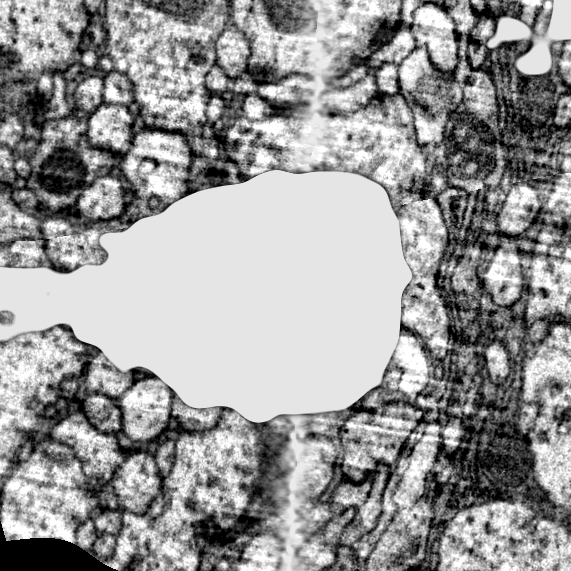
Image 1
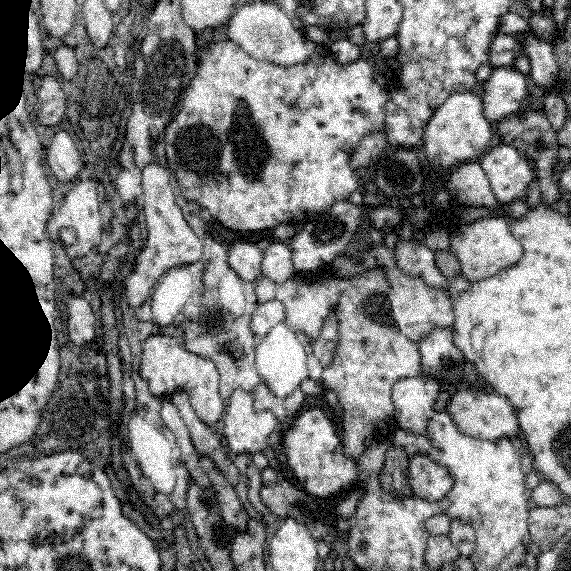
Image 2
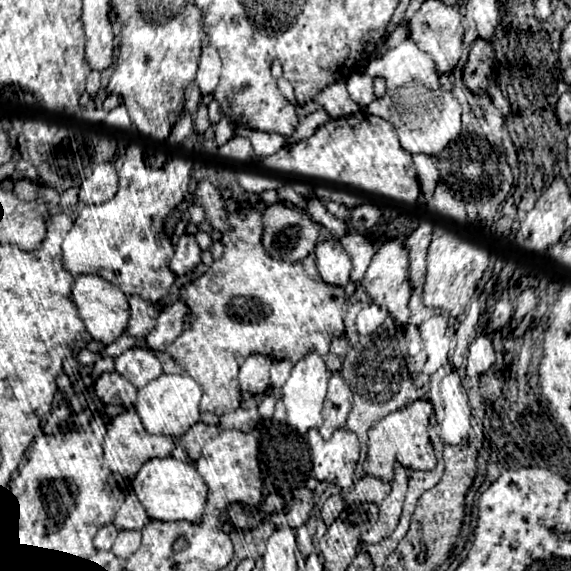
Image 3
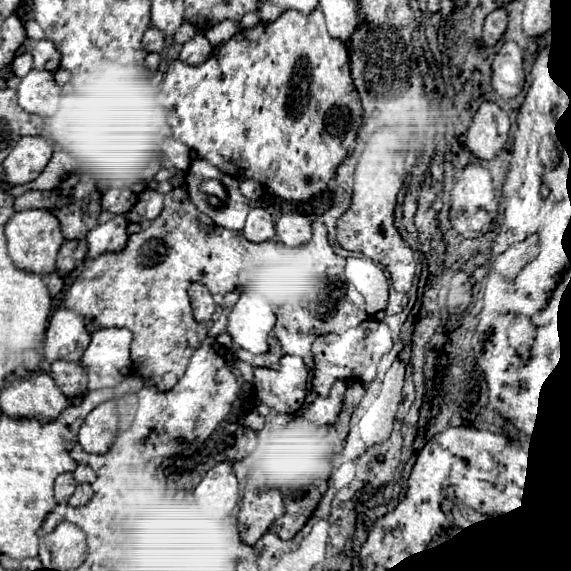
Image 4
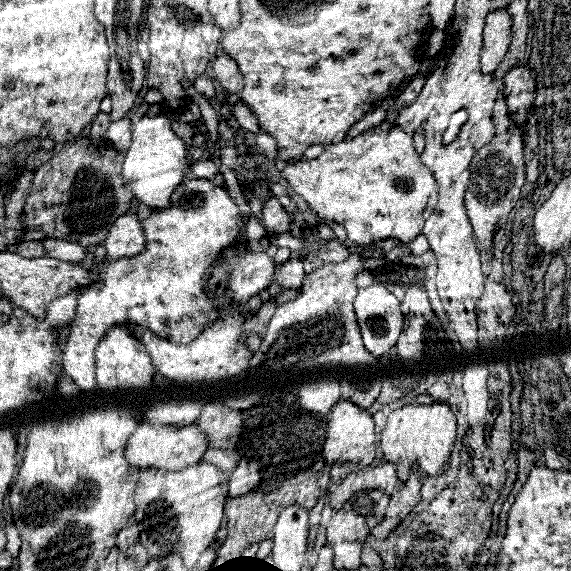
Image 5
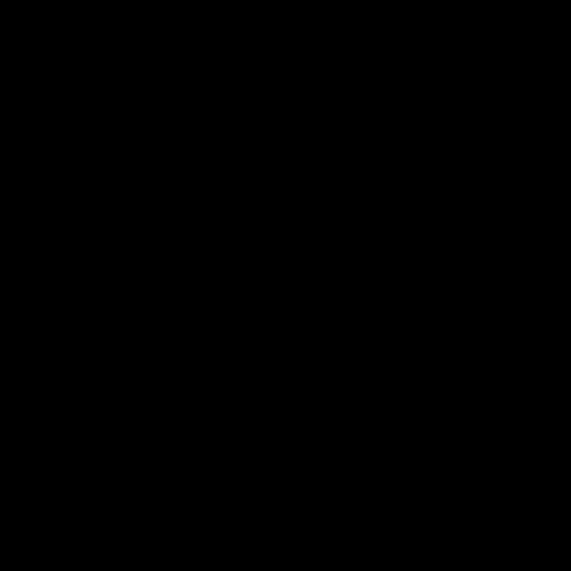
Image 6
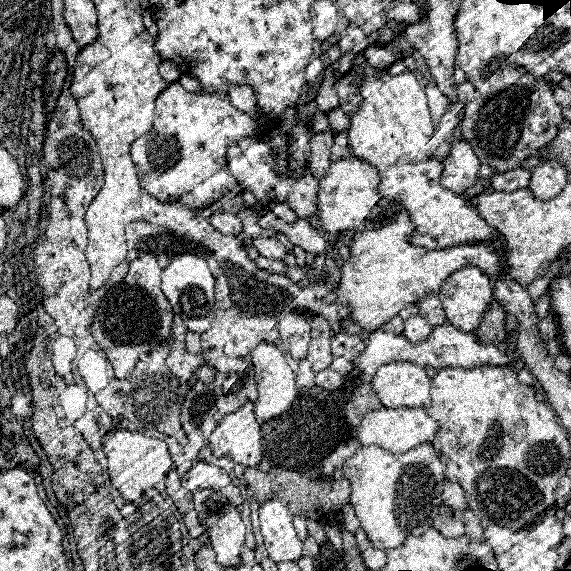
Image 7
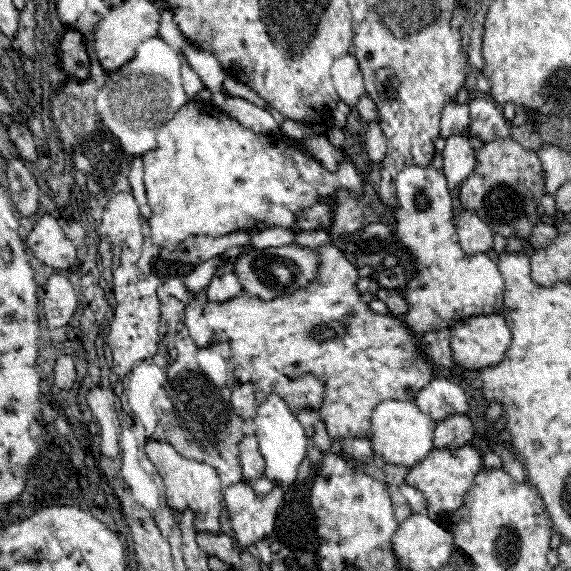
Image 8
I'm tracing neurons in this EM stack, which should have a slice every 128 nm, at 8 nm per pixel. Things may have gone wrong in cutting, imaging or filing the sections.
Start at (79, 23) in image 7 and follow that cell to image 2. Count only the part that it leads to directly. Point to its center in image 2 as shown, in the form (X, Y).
(210, 0)

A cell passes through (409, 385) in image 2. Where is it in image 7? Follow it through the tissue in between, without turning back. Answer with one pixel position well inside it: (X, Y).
(398, 384)

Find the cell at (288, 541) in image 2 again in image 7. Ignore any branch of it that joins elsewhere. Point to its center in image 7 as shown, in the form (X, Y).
(281, 541)

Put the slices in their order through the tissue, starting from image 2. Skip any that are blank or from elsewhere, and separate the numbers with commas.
2, 4, 1, 8, 3, 5, 7

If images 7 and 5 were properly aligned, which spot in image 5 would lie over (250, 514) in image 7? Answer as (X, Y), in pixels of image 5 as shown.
(321, 523)

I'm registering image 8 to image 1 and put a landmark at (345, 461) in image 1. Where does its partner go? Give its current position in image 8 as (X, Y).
(221, 500)

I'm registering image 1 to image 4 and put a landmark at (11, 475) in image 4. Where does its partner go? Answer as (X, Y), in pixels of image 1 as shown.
(33, 516)

